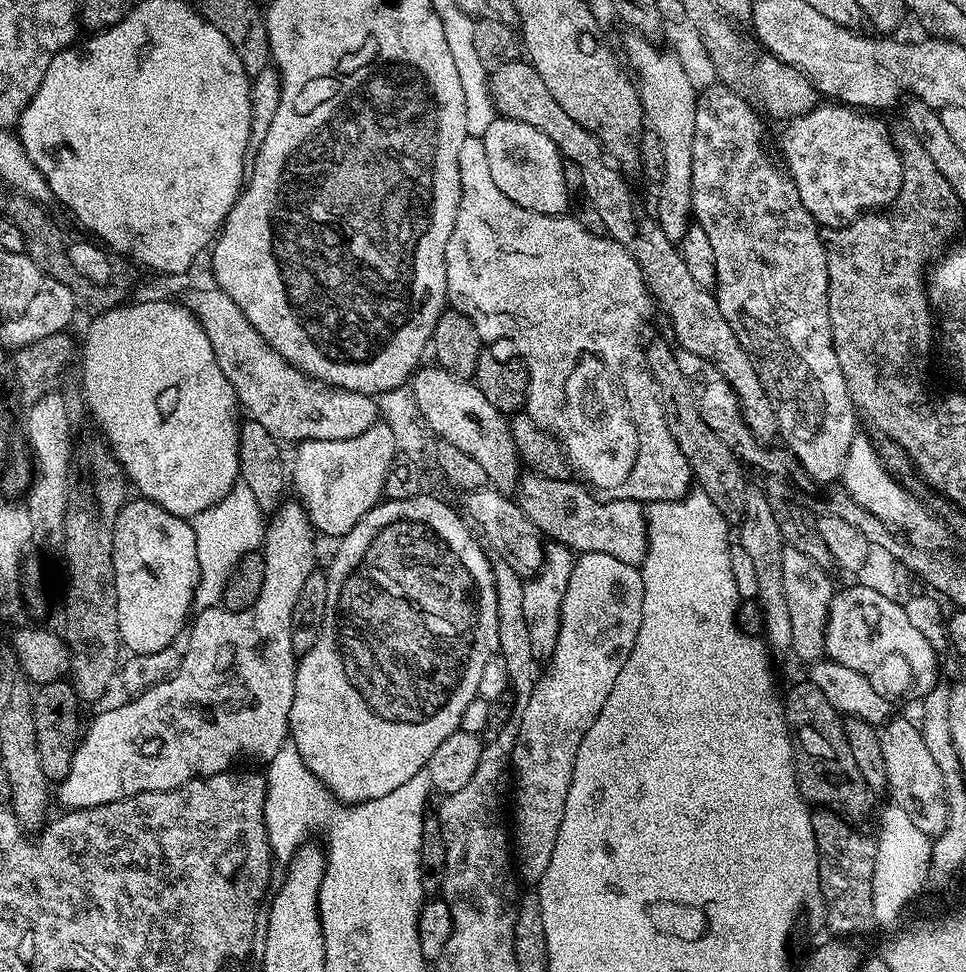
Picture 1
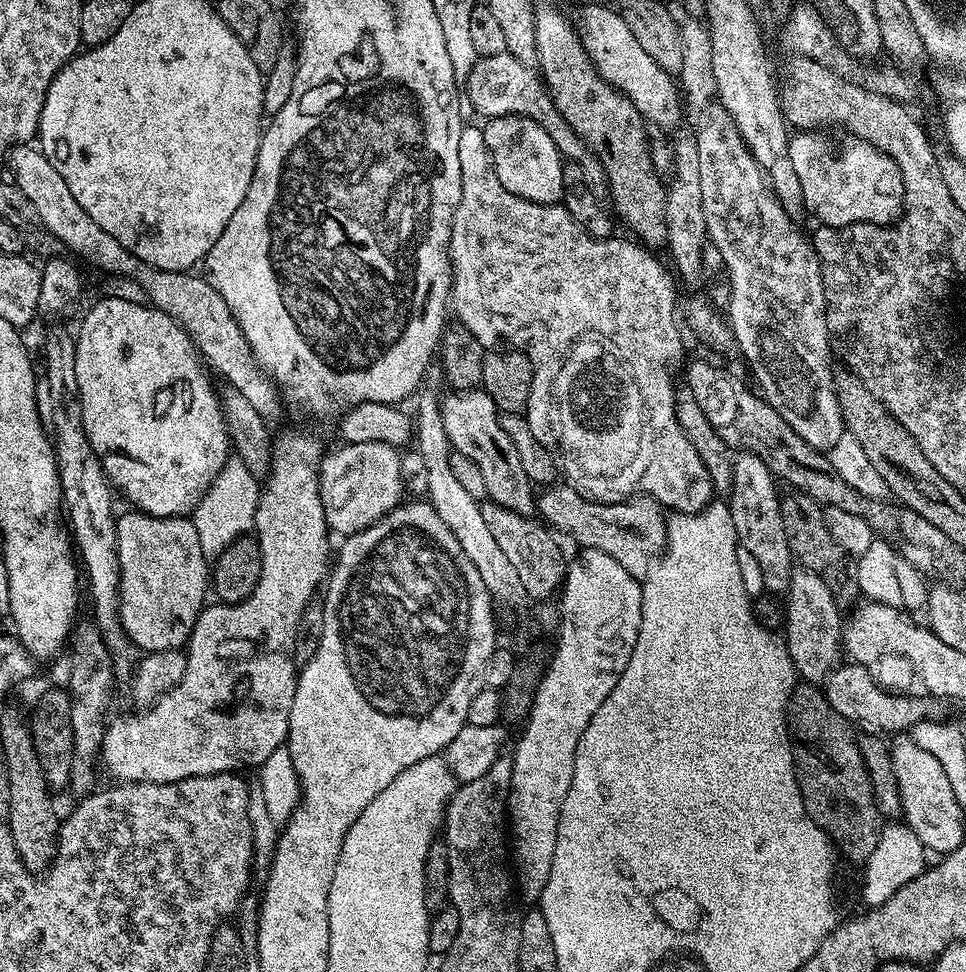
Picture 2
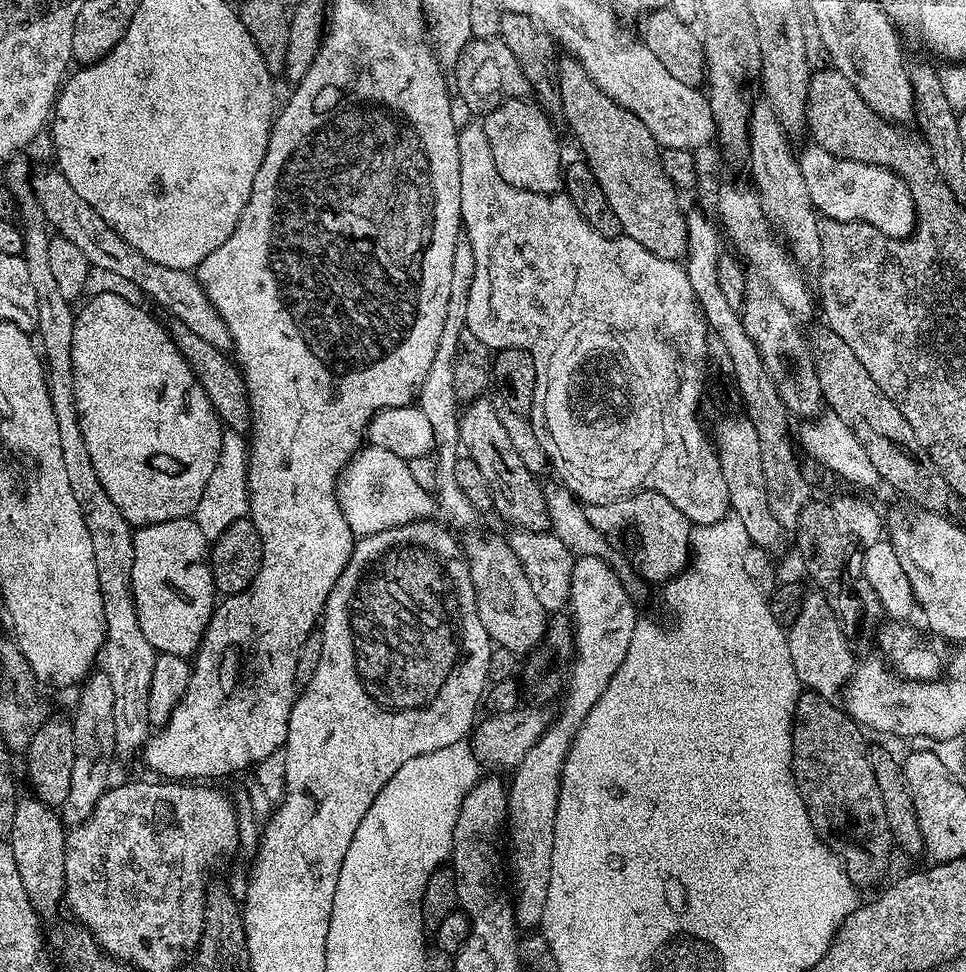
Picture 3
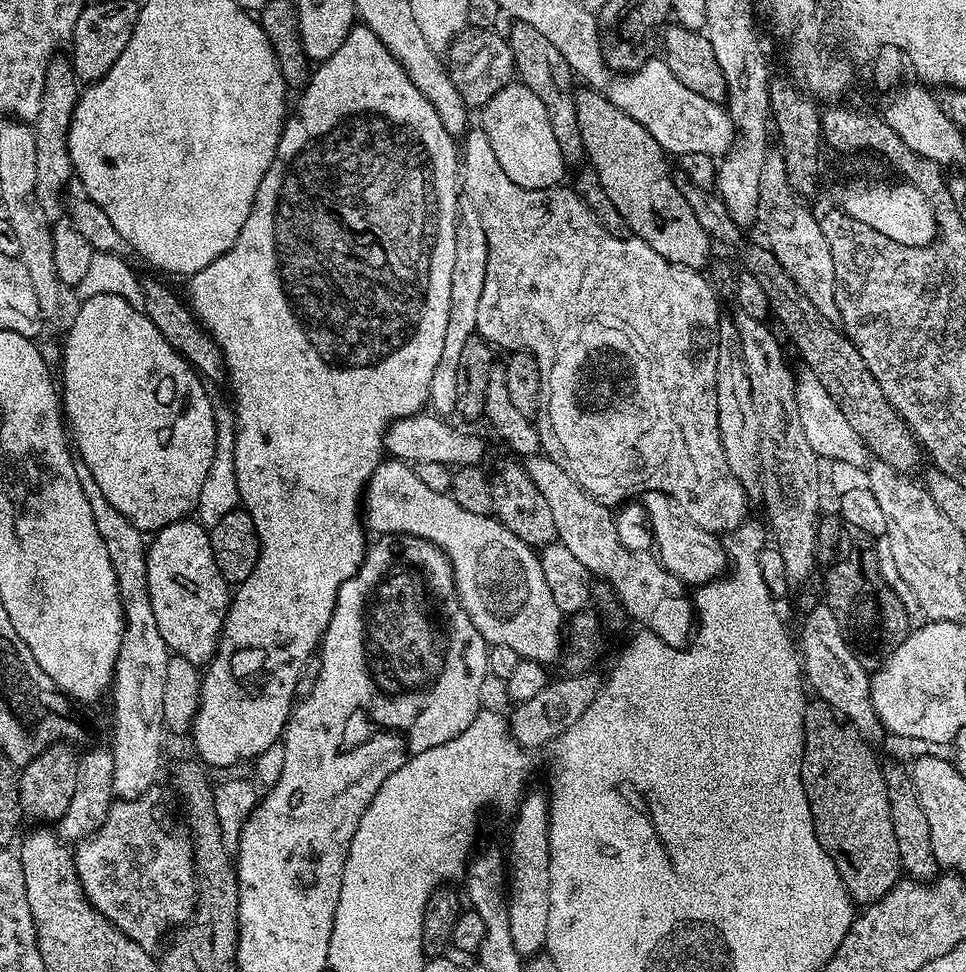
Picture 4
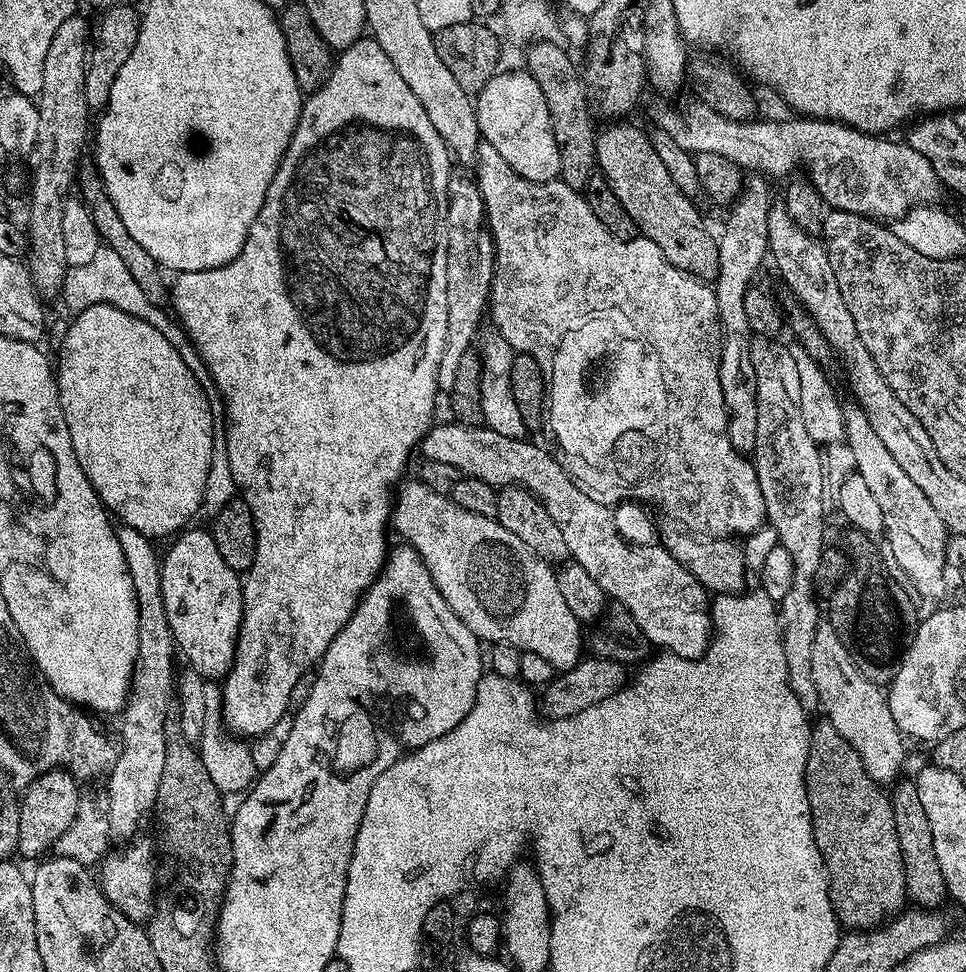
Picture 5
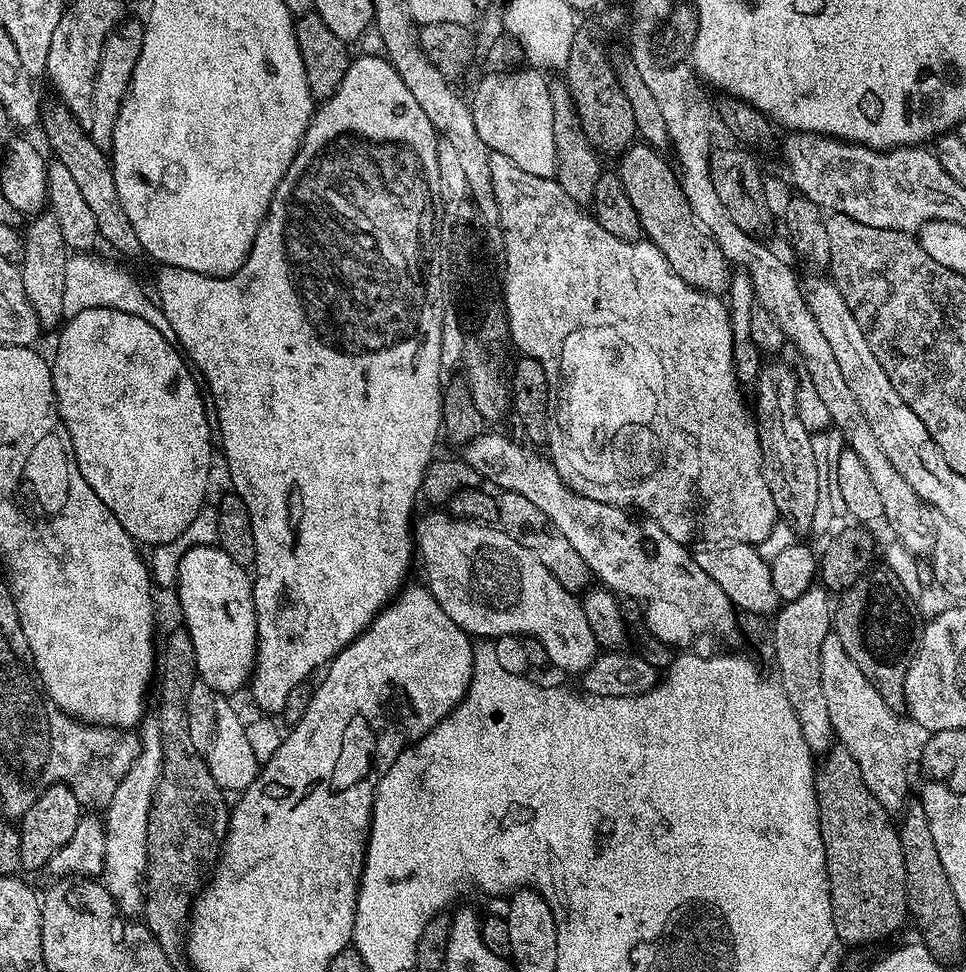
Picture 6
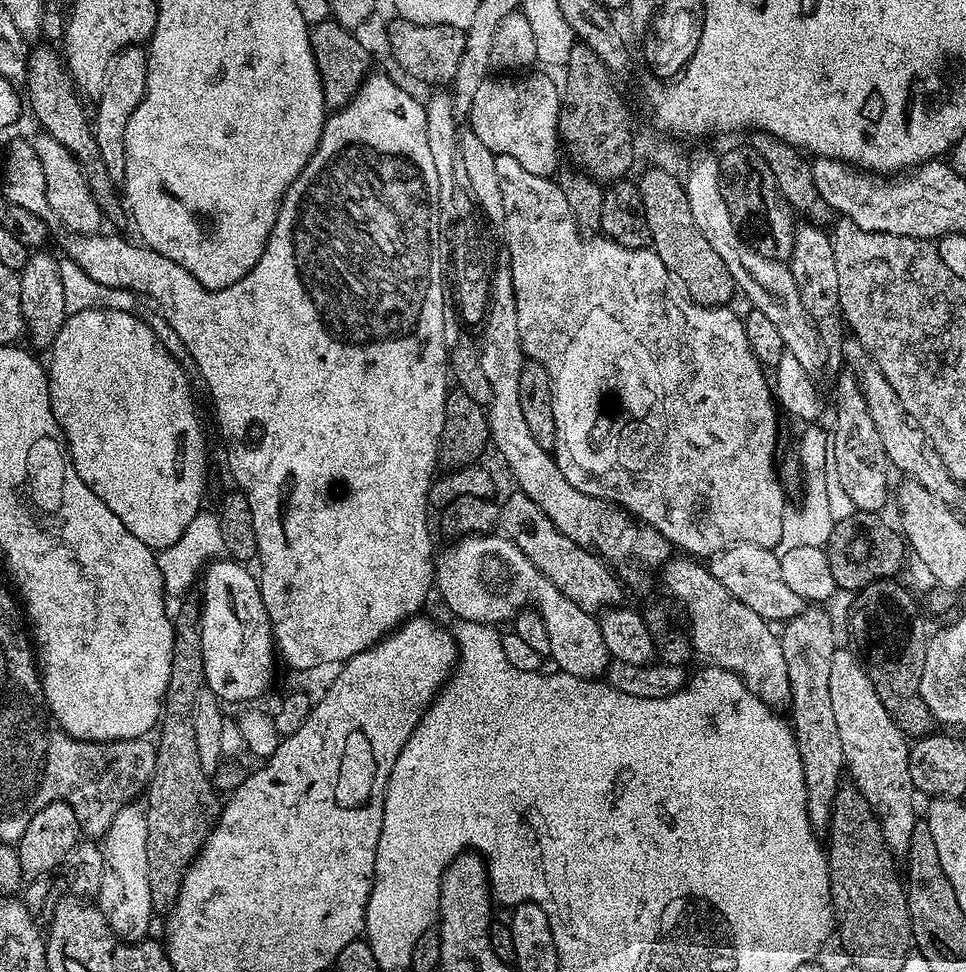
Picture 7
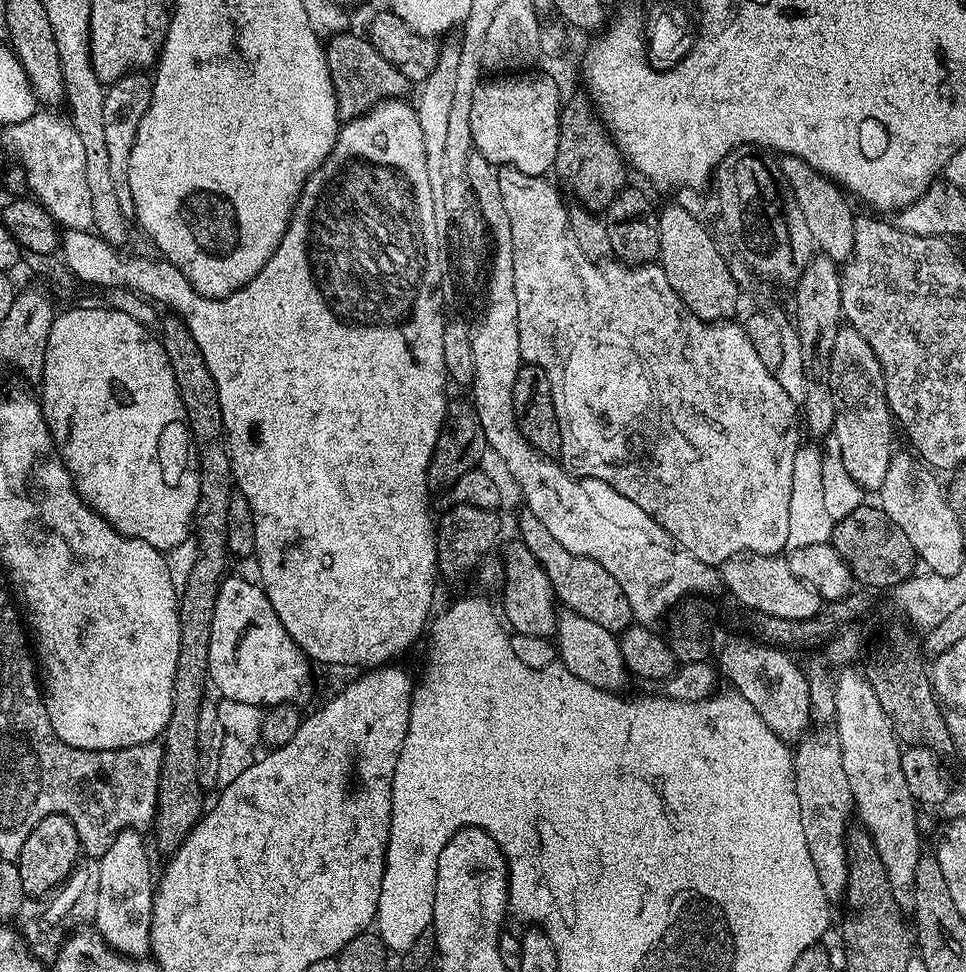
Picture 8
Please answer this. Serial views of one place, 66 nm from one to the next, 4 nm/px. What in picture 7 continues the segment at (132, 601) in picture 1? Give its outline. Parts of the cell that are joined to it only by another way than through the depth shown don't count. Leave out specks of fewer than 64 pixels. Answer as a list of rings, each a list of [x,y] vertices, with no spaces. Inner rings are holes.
[[[216,558],[211,561],[203,569],[202,580],[204,578],[204,585],[200,588],[199,599],[202,601],[202,607],[200,610],[200,633],[202,634],[202,662],[204,663],[204,683],[211,692],[216,695],[221,702],[227,702],[228,700],[232,704],[236,704],[239,700],[256,700],[268,687],[272,684],[272,667],[278,664],[278,656],[274,651],[274,641],[272,638],[272,623],[270,618],[266,614],[266,606],[262,602],[260,597],[260,586],[255,575],[252,576],[247,572],[243,563],[237,562],[231,558]]]

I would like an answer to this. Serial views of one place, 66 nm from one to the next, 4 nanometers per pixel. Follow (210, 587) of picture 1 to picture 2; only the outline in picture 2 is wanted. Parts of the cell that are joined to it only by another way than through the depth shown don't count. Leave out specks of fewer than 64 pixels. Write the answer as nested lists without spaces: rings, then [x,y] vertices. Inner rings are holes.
[[[235,454],[229,455],[224,468],[216,475],[198,506],[190,513],[194,530],[198,530],[198,542],[202,542],[204,555],[209,558],[223,556],[225,550],[231,548],[237,540],[249,535],[256,526],[256,504],[262,491],[261,481],[250,470],[246,470],[246,462]]]

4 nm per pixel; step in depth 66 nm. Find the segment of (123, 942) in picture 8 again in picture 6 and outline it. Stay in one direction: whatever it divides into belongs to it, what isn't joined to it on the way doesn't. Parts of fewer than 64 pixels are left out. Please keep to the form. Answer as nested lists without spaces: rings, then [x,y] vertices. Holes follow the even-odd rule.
[[[145,715],[138,728],[140,753],[130,766],[130,770],[118,782],[114,798],[108,803],[103,817],[106,834],[106,862],[102,883],[108,889],[114,902],[125,916],[132,918],[144,911],[144,881],[148,871],[148,851],[146,850],[146,826],[154,790],[162,774],[162,734],[160,722],[155,715]]]

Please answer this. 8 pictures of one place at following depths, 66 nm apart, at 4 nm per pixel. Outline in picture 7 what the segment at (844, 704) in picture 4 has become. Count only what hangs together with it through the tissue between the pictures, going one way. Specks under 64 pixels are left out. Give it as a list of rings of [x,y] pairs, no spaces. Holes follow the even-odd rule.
[[[837,647],[831,659],[830,667],[830,697],[831,709],[834,710],[835,724],[838,725],[838,738],[842,738],[842,754],[846,765],[847,775],[852,775],[851,783],[870,802],[872,813],[880,820],[884,845],[893,854],[907,853],[910,837],[914,834],[914,826],[918,823],[916,804],[912,801],[914,789],[910,778],[908,765],[909,741],[898,725],[892,721],[886,706],[882,706],[882,698],[878,698],[878,690],[870,682],[861,657],[847,647]]]

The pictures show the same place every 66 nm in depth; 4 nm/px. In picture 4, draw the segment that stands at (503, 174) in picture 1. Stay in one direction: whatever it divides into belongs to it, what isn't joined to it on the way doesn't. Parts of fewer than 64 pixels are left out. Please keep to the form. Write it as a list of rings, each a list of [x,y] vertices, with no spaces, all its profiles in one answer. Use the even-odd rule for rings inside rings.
[[[509,82],[505,88],[494,94],[494,98],[490,98],[482,105],[478,115],[480,115],[479,127],[484,129],[486,138],[502,166],[502,171],[506,174],[506,178],[510,178],[510,182],[518,182],[518,186],[527,188],[555,188],[563,181],[560,179],[564,176],[566,165],[562,158],[562,150],[558,150],[554,130],[550,130],[550,118],[546,114],[546,106],[542,103],[542,98],[534,94],[534,90],[519,82]]]

